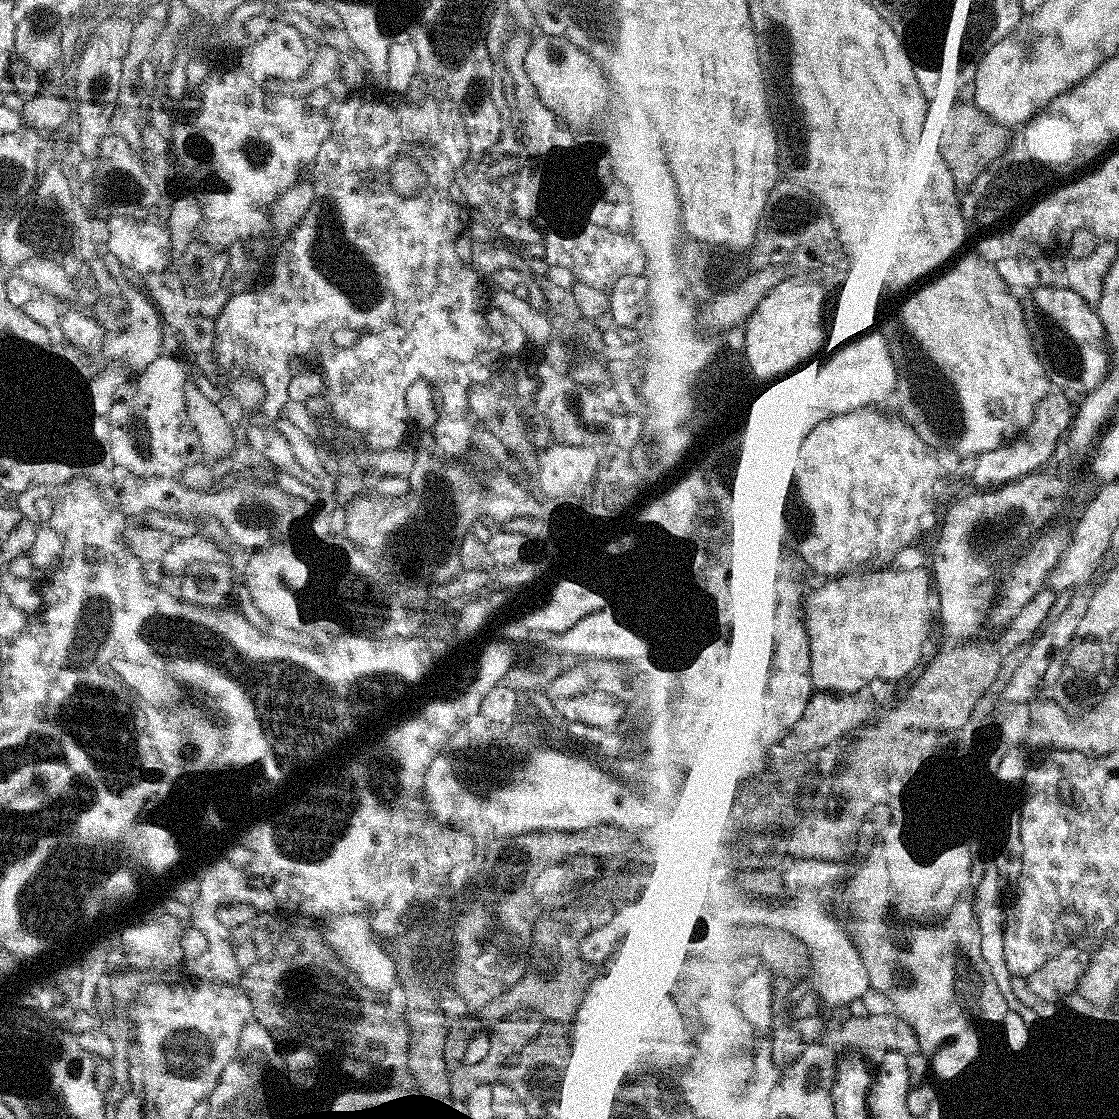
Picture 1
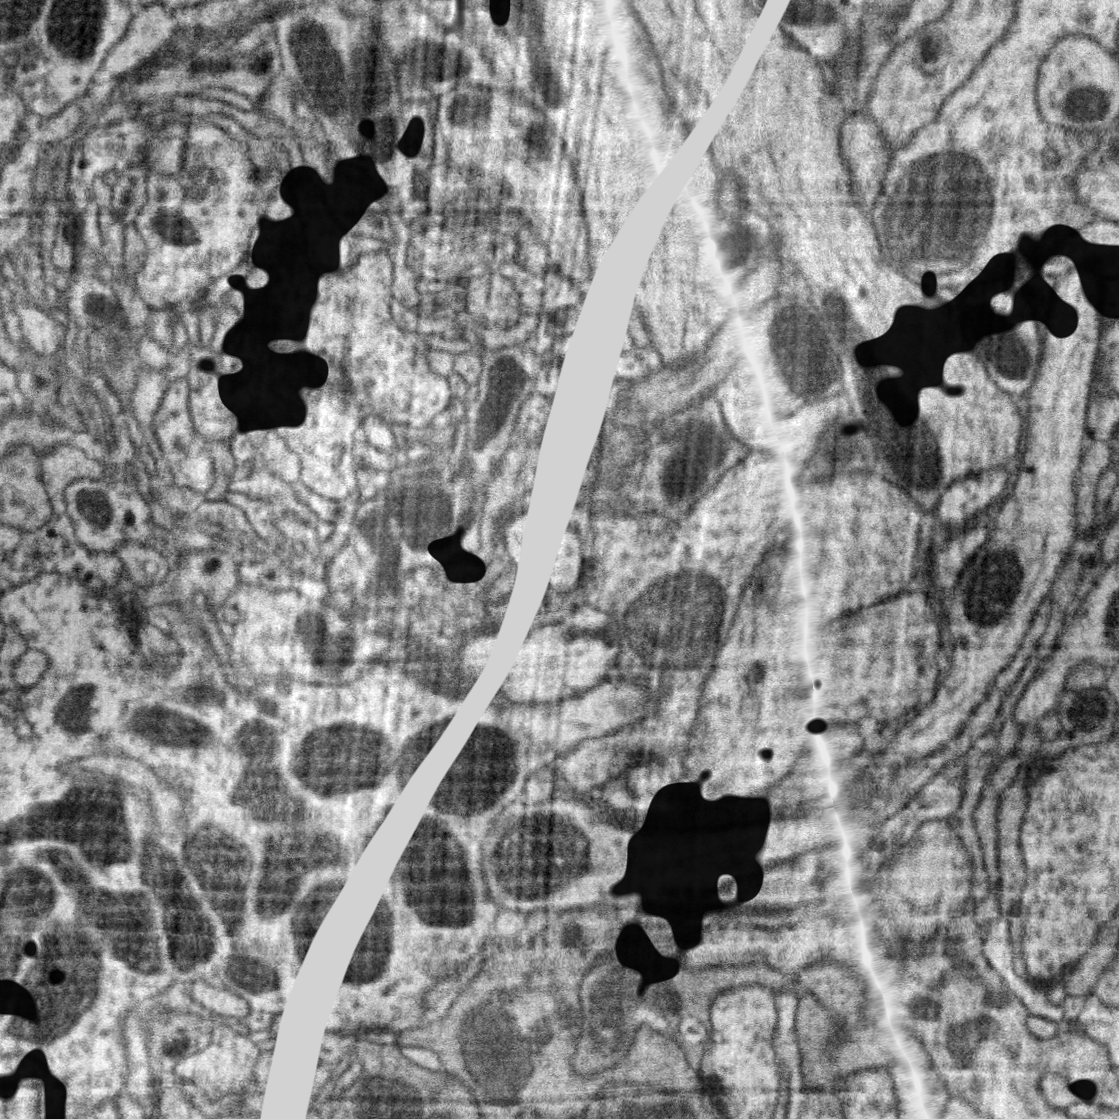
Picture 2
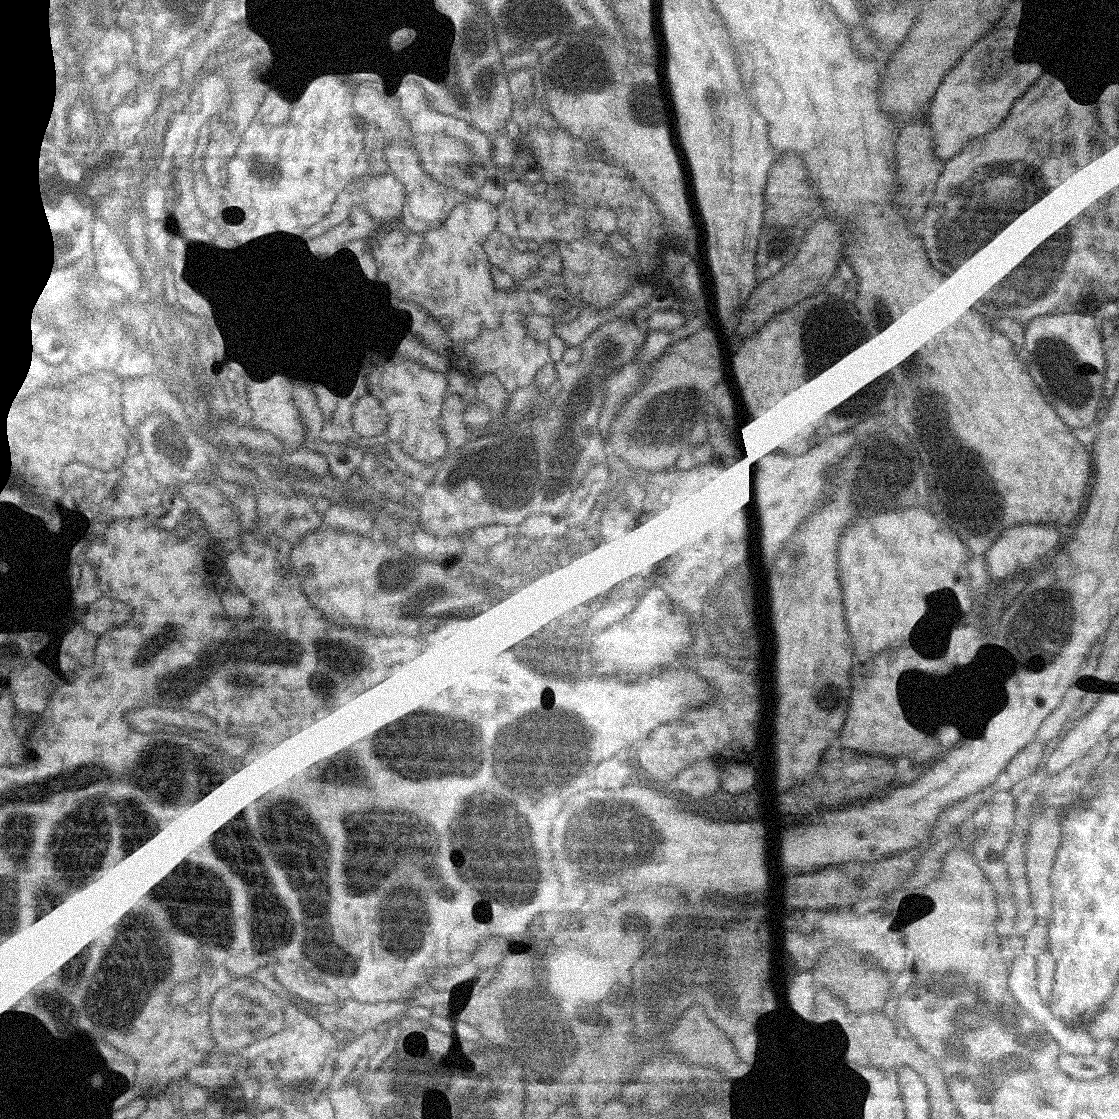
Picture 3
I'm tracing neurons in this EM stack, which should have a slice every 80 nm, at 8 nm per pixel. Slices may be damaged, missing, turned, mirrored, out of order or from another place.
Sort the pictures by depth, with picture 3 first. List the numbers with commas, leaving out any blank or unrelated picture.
3, 2, 1

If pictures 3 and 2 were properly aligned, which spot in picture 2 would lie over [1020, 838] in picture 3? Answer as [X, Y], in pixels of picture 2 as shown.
[984, 803]

